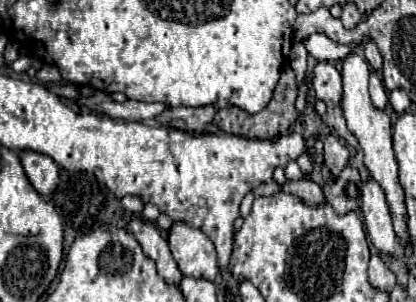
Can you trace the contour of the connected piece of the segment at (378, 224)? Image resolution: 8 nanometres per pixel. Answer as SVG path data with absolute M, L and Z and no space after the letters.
M372 177L362 183L362 213L372 247L382 255L392 255L396 251L392 215L384 189Z

